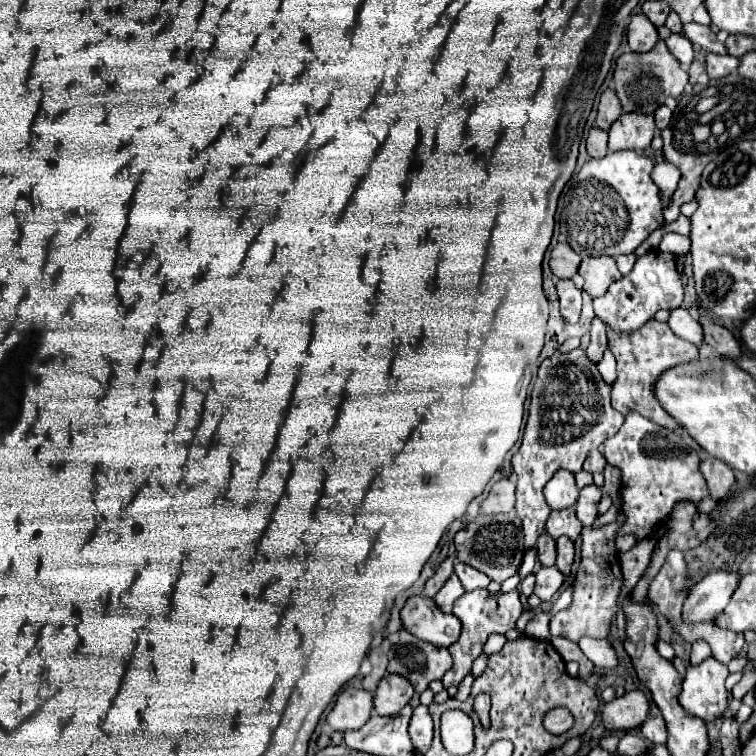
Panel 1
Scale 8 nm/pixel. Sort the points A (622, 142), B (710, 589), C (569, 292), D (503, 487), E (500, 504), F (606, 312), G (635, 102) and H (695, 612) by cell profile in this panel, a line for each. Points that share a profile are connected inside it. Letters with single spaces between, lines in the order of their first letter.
A
B H
C
D E
F
G

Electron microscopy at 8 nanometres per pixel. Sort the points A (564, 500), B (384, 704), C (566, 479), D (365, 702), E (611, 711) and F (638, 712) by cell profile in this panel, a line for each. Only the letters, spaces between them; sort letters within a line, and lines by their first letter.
A C
B
D
E F

